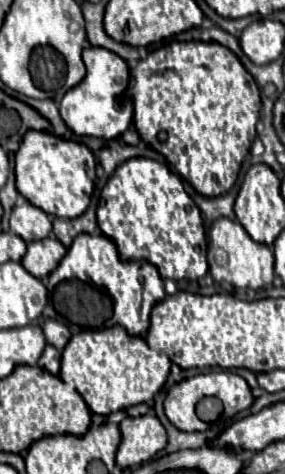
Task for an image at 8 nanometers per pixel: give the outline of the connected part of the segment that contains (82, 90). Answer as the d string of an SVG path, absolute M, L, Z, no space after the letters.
M95 46L83 50L83 62L87 66L87 74L81 84L63 96L61 118L77 136L95 136L105 140L117 138L133 120L133 102L131 96L125 94L129 86L129 66L115 52Z

